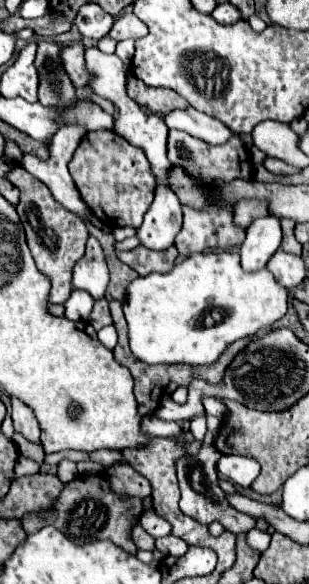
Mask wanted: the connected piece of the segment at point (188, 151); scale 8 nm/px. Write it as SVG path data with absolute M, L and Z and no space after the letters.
M170 130L168 132L168 160L172 162L172 166L184 168L184 172L190 174L192 178L202 178L200 180L202 186L210 186L216 182L232 182L234 178L242 178L242 180L254 178L254 164L252 164L250 152L238 136L232 136L226 144L212 146L186 132Z

